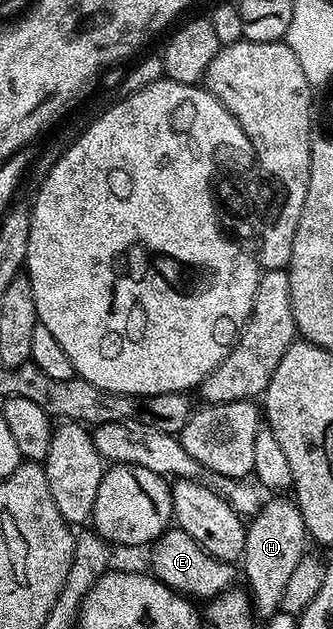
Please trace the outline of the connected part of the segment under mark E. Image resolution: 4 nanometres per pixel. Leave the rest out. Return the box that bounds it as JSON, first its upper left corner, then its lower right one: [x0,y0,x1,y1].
[150,526,235,602]

